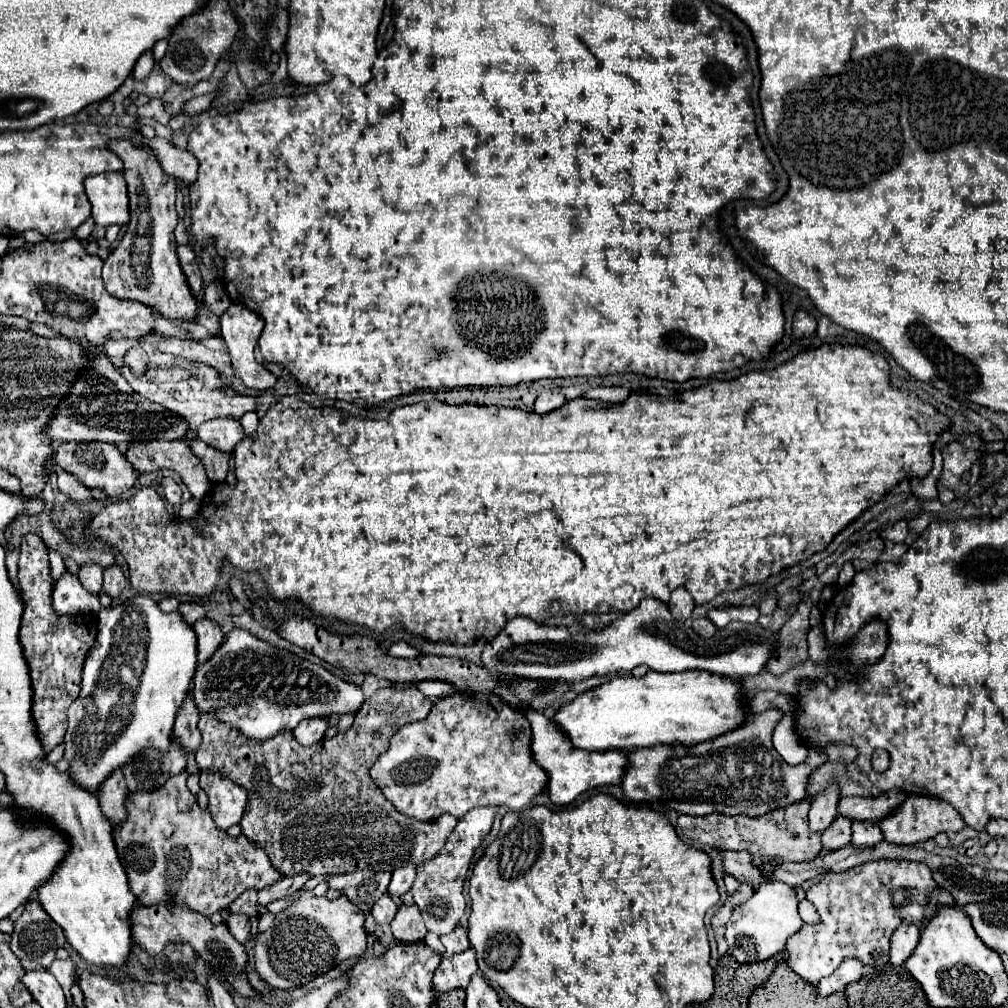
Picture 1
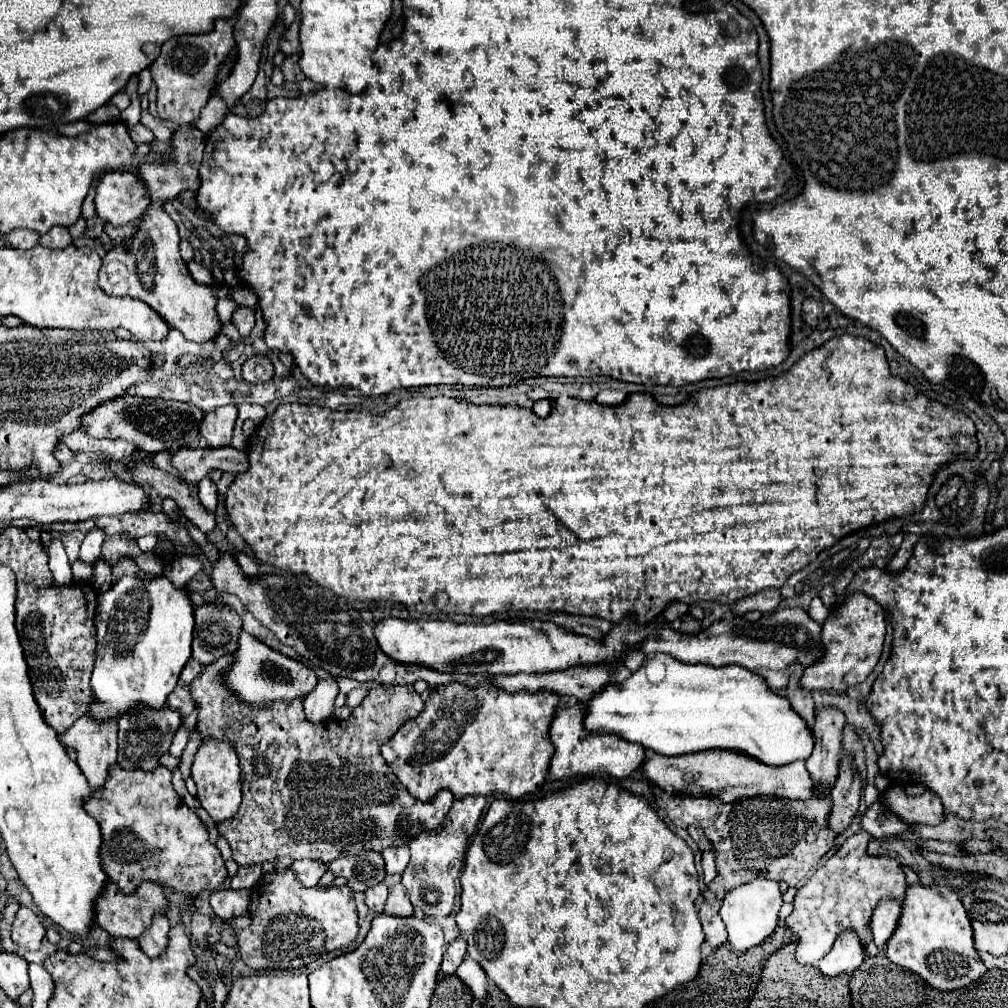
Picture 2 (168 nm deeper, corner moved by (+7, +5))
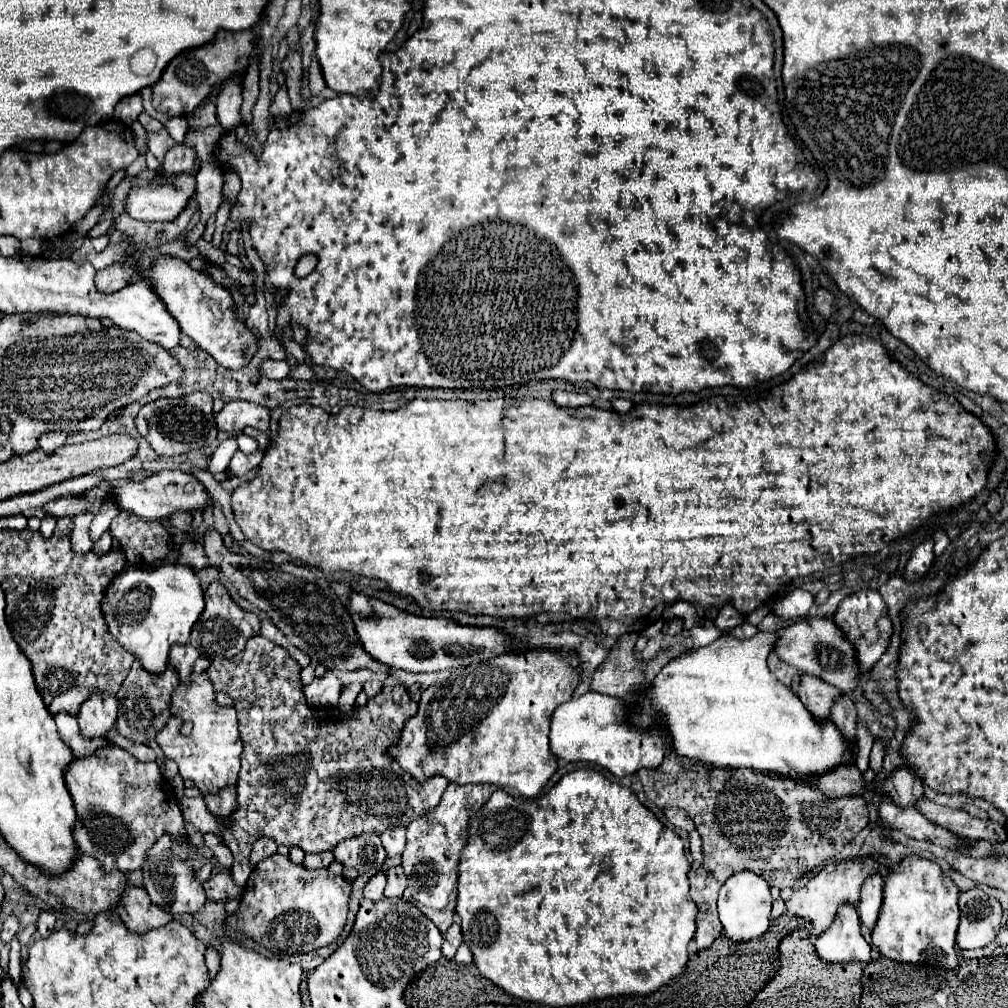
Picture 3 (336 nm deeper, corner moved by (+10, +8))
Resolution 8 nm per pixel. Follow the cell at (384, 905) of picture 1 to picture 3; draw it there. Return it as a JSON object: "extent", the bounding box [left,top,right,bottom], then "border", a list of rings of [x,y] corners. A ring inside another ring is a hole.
{"extent":[363,872,385,900],"border":[[[375,872],[371,876],[371,880],[365,884],[363,896],[369,900],[381,900],[383,898],[383,888],[385,888],[385,874],[383,872]]]}

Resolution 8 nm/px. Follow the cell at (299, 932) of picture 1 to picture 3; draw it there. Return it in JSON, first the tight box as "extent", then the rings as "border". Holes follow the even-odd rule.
{"extent":[231,854,351,956],"border":[[[273,854],[253,868],[243,888],[239,914],[231,918],[237,920],[235,926],[241,932],[265,948],[283,956],[303,954],[333,944],[339,938],[347,922],[349,894],[351,882],[343,874],[331,874],[327,868],[307,870],[293,864],[287,856]]]}

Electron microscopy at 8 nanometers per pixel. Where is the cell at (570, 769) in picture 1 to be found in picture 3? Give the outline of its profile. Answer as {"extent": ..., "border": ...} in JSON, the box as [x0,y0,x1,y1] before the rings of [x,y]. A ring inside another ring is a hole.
{"extent":[551,692,671,778],"border":[[[587,692],[561,704],[551,718],[551,752],[561,762],[593,762],[607,768],[613,776],[623,778],[641,768],[661,766],[665,754],[671,752],[671,738],[663,726],[655,726],[651,734],[639,734],[627,726],[627,706],[615,696]]]}

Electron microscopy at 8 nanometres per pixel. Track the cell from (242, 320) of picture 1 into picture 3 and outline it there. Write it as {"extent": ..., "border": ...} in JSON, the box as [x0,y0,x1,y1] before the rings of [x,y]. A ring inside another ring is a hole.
{"extent":[261,360,289,380],"border":[[[267,360],[267,362],[263,362],[263,366],[261,366],[261,374],[265,374],[267,378],[273,378],[273,380],[287,378],[287,376],[289,376],[289,364],[287,364],[287,360],[281,360],[281,362]]]}

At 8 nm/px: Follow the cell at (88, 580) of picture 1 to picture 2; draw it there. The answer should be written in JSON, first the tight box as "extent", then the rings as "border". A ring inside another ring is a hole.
{"extent":[78,529,104,565],"border":[[[94,529],[90,531],[82,545],[80,545],[80,555],[78,555],[78,561],[80,563],[86,563],[86,565],[94,565],[98,559],[100,559],[100,547],[104,543],[104,533],[100,529]]]}

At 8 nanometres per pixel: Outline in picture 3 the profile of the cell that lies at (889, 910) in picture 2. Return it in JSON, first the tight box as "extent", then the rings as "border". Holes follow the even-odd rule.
{"extent":[857,874,883,928],"border":[[[873,874],[871,878],[867,878],[867,882],[863,882],[863,890],[857,904],[859,918],[867,928],[875,926],[881,902],[883,902],[883,878],[879,874]]]}

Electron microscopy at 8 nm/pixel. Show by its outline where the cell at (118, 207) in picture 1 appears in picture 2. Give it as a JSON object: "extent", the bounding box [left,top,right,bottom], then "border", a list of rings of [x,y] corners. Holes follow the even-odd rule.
{"extent":[96,171,148,225],"border":[[[106,171],[96,183],[96,215],[112,225],[136,221],[148,207],[146,187],[134,173]]]}

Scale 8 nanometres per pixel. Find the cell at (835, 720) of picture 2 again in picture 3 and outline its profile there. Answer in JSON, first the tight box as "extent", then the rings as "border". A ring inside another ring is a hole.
{"extent":[797,674,839,718],"border":[[[803,674],[797,696],[811,714],[815,714],[817,718],[827,718],[831,714],[833,700],[839,696],[839,690],[815,676]]]}

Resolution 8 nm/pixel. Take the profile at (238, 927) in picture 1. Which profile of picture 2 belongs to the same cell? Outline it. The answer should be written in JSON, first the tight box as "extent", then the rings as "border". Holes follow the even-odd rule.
{"extent":[210,889,250,921],"border":[[[218,889],[210,895],[210,905],[214,909],[214,913],[222,919],[222,921],[230,921],[234,917],[242,917],[248,915],[248,905],[250,905],[250,891],[240,889],[240,891],[232,891],[232,889]]]}

